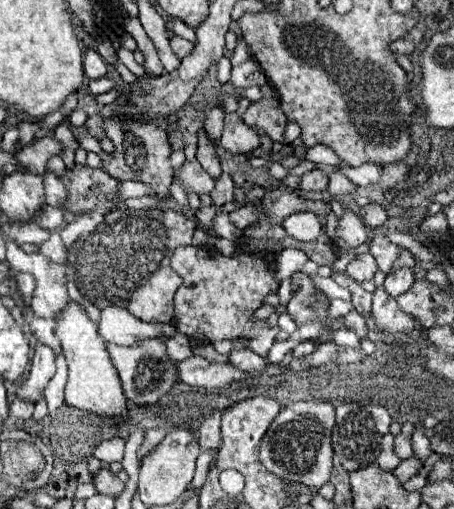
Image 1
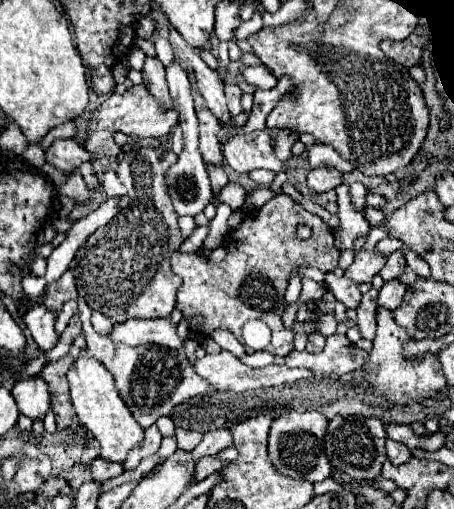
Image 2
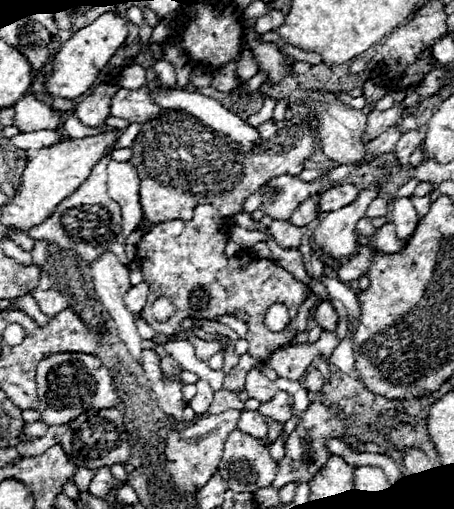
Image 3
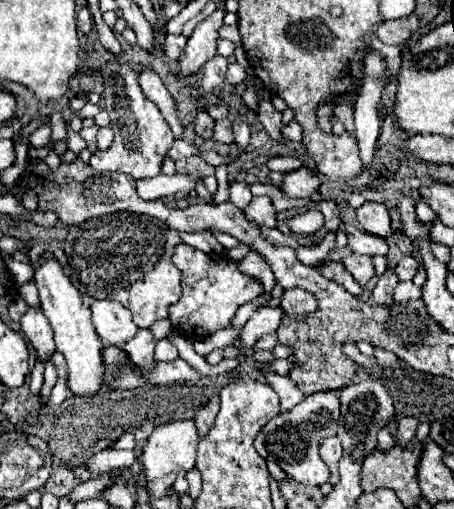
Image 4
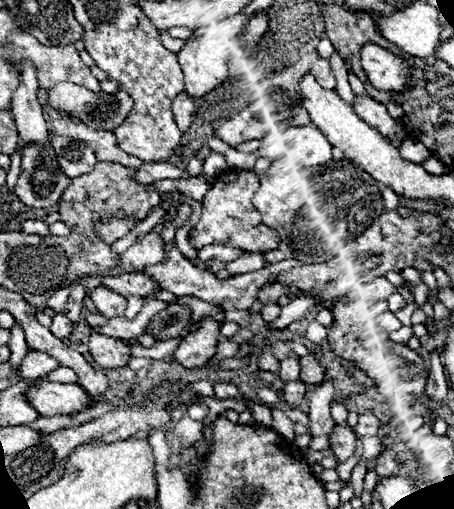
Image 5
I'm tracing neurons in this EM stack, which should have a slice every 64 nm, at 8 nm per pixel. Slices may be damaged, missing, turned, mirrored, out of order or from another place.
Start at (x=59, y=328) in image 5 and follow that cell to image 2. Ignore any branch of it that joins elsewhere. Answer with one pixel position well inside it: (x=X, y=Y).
(x=391, y=295)

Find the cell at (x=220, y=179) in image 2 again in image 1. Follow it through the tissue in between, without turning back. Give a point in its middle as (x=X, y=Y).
(x=206, y=153)

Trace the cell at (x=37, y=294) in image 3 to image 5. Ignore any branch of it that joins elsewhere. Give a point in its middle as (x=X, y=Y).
(x=182, y=105)

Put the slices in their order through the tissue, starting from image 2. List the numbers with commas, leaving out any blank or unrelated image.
2, 3, 1, 4, 5

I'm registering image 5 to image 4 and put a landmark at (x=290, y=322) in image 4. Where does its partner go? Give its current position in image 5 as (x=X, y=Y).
(x=144, y=223)

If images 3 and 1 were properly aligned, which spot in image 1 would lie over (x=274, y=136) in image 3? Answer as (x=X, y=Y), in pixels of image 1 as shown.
(x=131, y=171)

